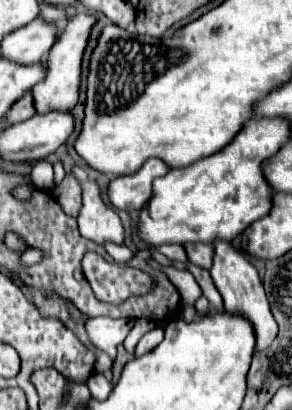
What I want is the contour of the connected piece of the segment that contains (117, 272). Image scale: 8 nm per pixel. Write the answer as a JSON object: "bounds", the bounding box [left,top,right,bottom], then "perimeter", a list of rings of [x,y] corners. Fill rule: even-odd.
{"bounds":[84,253,152,304],"perimeter":[[[96,253],[84,255],[84,275],[102,302],[120,304],[128,297],[144,295],[152,287],[152,277],[140,269],[108,263]]]}

